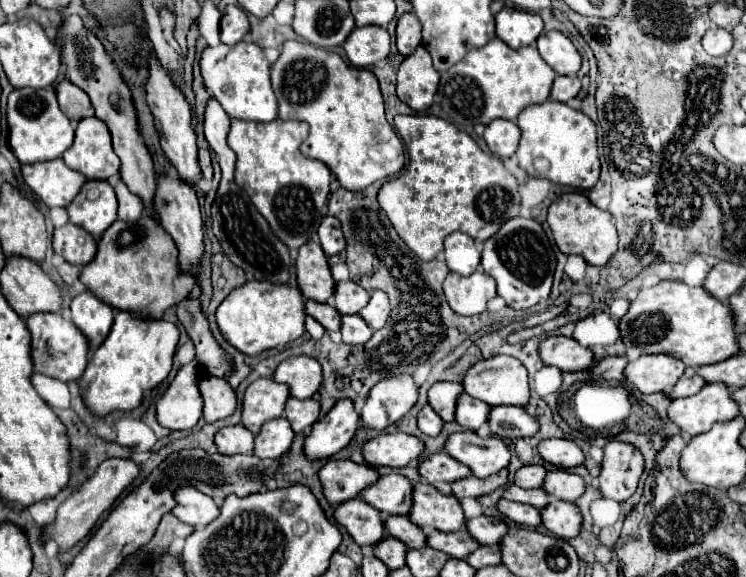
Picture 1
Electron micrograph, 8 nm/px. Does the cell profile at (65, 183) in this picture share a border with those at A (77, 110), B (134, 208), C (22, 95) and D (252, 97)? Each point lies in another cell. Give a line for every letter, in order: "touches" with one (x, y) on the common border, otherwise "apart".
A: apart
B: apart
C: touches (41, 161)
D: apart

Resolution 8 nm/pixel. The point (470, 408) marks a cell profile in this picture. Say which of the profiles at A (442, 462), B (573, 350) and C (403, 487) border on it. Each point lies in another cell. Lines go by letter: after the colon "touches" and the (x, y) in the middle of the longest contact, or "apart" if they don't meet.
A: apart
B: apart
C: apart

